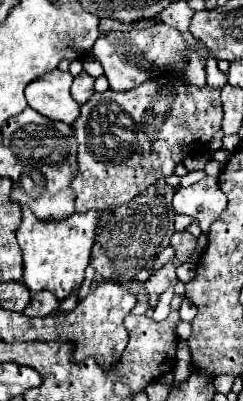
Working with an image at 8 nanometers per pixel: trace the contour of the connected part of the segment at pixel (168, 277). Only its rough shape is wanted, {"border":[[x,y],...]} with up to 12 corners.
{"border":[[169,261],[147,279],[149,305],[177,283],[175,265]]}

